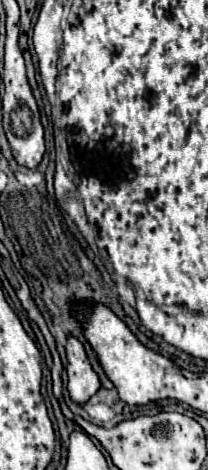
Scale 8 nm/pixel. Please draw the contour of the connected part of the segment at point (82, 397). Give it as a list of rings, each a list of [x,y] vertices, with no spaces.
[[[67,343],[65,351],[67,351],[67,361],[69,361],[67,363],[69,397],[75,403],[85,405],[93,397],[93,393],[99,391],[99,387],[101,387],[99,377],[87,357],[83,343]]]

